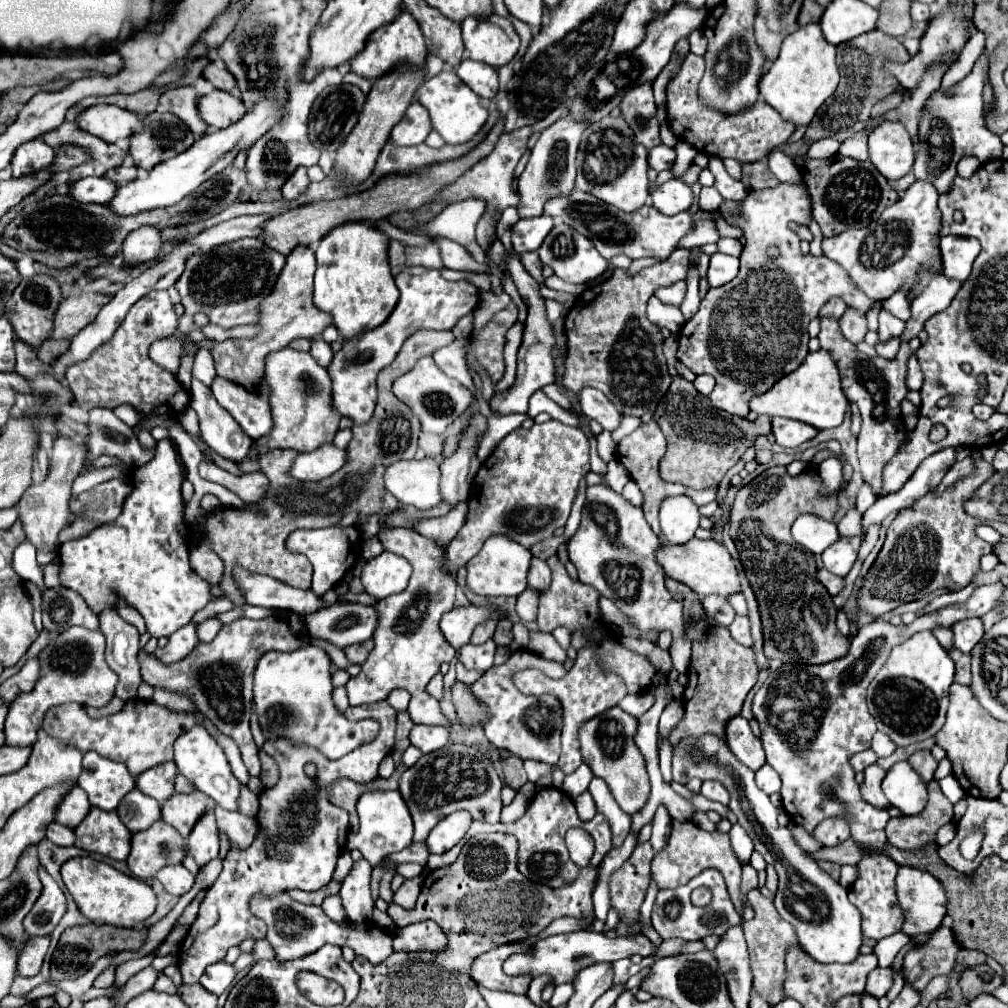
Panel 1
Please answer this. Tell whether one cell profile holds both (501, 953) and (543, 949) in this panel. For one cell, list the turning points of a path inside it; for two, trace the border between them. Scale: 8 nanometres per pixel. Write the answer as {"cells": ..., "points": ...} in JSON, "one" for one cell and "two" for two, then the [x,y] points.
{"cells":"two","points":[[533,946],[531,954],[512,954],[503,963],[503,973],[506,973],[509,977],[523,976],[527,973],[531,973],[533,977]]}

